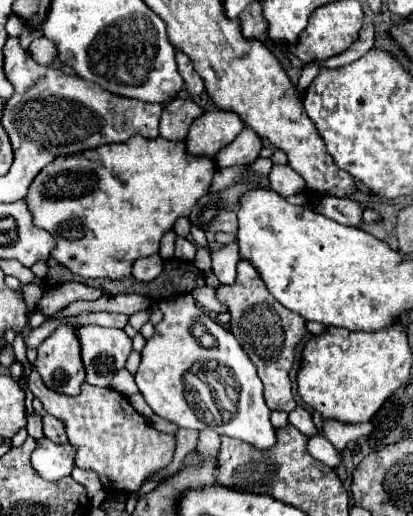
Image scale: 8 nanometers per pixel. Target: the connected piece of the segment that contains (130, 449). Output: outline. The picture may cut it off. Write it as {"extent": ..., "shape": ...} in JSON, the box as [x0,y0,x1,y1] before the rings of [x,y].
{"extent":[28,370,176,494],"shape":[[[32,370],[28,386],[34,392],[34,396],[42,400],[44,410],[64,422],[66,434],[68,434],[68,442],[76,448],[74,464],[78,468],[82,468],[82,470],[94,470],[100,476],[102,486],[104,486],[106,492],[116,490],[116,492],[130,494],[130,492],[134,492],[134,490],[138,490],[142,486],[144,478],[150,472],[166,468],[172,462],[172,456],[174,456],[174,450],[176,450],[176,436],[174,434],[166,434],[166,432],[158,432],[144,416],[140,416],[130,406],[128,398],[122,396],[120,392],[116,392],[112,388],[100,388],[100,386],[92,386],[92,384],[84,382],[80,396],[64,396],[64,394],[58,394],[54,390],[46,388],[36,370]]]}

